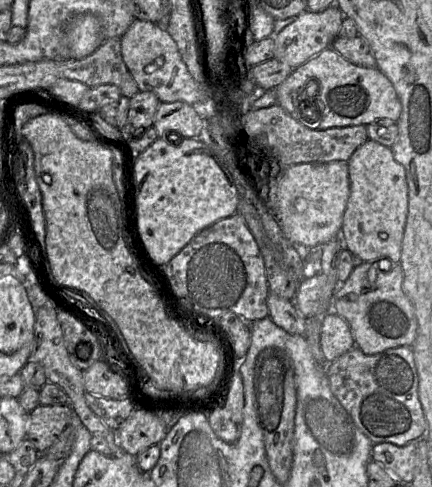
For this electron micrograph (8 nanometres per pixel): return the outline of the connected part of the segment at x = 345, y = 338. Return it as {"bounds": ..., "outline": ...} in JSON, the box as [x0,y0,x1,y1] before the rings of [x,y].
{"bounds":[320,311,355,363],"outline":[[[333,311],[327,312],[322,318],[320,345],[327,363],[331,363],[355,346],[349,324]]]}

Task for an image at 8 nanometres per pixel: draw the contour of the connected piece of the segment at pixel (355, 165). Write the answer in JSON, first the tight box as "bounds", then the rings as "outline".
{"bounds":[341,138,408,264],"outline":[[[369,138],[354,151],[347,163],[350,194],[341,227],[344,248],[363,261],[388,259],[400,264],[408,212],[408,186],[404,167],[394,159],[390,147]]]}

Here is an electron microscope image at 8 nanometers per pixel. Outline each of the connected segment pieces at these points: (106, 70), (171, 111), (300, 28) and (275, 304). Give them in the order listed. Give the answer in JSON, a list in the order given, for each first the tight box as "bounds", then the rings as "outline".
[{"bounds":[59,38,140,99],"outline":[[[111,38],[91,55],[78,60],[59,61],[60,77],[81,82],[88,87],[105,84],[117,86],[129,99],[140,90],[122,57],[121,38]]]},{"bounds":[154,102,204,141],"outline":[[[185,102],[161,103],[154,118],[159,138],[169,141],[197,138],[204,129],[204,118]]]},{"bounds":[273,4,344,69],"outline":[[[336,4],[322,12],[312,12],[307,9],[274,37],[273,58],[288,64],[293,69],[298,68],[322,50],[331,47],[332,42],[338,37],[344,17]]]},{"bounds":[267,290,306,335],"outline":[[[268,290],[267,306],[269,318],[280,328],[294,335],[304,335],[306,318],[296,308],[294,301],[289,301],[270,293]]]}]

